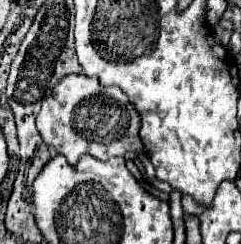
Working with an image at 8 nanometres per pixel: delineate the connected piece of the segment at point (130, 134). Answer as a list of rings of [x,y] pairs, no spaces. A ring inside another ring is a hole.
[[[70,74],[62,78],[52,94],[42,102],[42,110],[36,118],[38,132],[42,140],[56,152],[64,154],[70,164],[76,164],[82,154],[92,154],[100,160],[110,160],[114,156],[124,156],[126,152],[142,150],[138,136],[140,116],[136,108],[128,102],[120,88],[104,88],[96,78],[84,74]],[[78,108],[78,130],[74,124]]]

